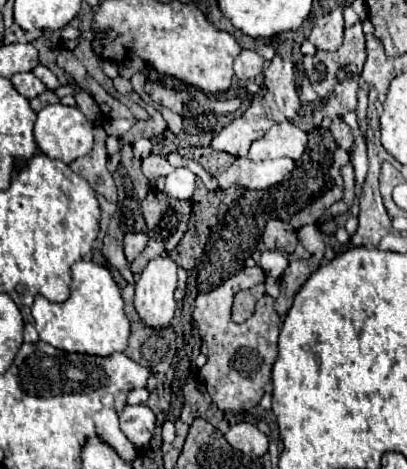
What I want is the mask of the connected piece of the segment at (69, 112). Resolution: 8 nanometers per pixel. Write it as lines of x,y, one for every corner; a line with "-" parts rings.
62,103
44,107
38,113
36,125
34,125
34,139
38,149
50,157
60,159
64,163
72,163
78,157
84,157
92,151
92,125
86,121
84,113
78,107
68,107

